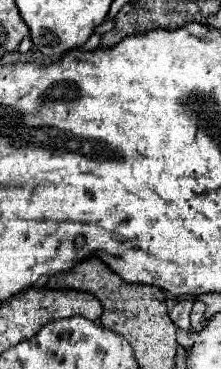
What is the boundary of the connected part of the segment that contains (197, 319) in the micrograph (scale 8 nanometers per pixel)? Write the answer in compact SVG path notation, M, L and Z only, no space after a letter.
M195 301L193 305L193 311L191 311L190 322L191 331L201 331L203 328L203 313L205 313L205 307L203 307L203 301Z

